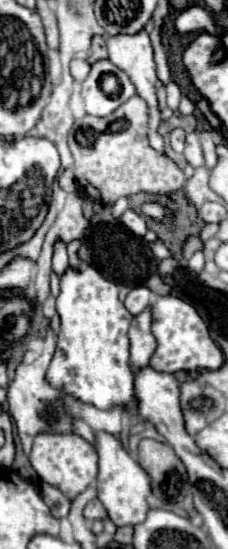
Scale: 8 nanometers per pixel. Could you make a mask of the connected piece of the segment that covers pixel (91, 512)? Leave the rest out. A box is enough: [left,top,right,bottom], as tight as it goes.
[85,499,107,521]

